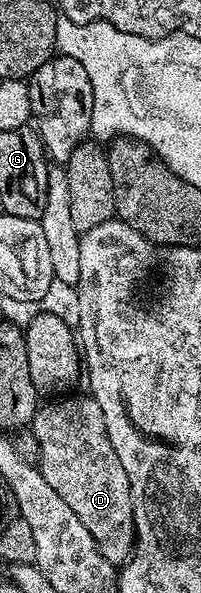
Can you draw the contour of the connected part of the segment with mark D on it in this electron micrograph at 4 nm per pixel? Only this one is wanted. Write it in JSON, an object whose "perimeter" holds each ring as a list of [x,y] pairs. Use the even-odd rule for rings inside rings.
{"perimeter":[[[82,393],[78,399],[58,398],[46,405],[38,406],[31,423],[41,423],[45,419],[45,431],[33,431],[37,439],[45,439],[45,451],[53,451],[53,459],[49,459],[49,471],[41,471],[43,477],[53,475],[53,467],[57,467],[57,459],[61,459],[61,467],[57,467],[57,475],[61,475],[61,483],[57,479],[48,479],[47,485],[51,489],[61,487],[59,497],[67,501],[71,513],[87,525],[87,533],[95,537],[99,553],[107,557],[115,565],[124,565],[135,550],[135,536],[133,534],[133,506],[131,505],[131,485],[127,481],[127,469],[119,461],[111,441],[107,437],[107,425],[103,421],[103,409],[88,394]]]}

